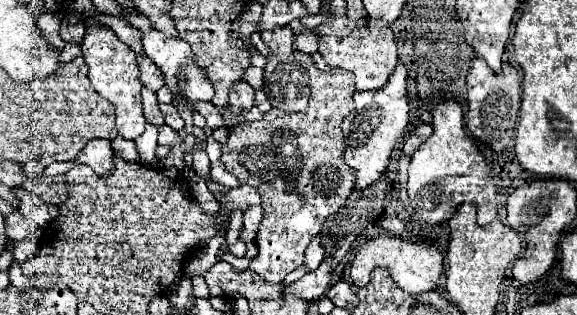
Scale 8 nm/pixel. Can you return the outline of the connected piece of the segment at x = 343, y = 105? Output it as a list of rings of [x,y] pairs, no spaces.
[[[294,51],[294,57],[300,65],[306,68],[310,75],[310,85],[312,85],[312,95],[310,95],[310,105],[304,113],[282,113],[280,109],[270,109],[264,119],[252,121],[252,123],[242,123],[234,127],[224,127],[222,115],[218,109],[210,102],[196,100],[193,104],[206,120],[206,126],[211,130],[225,128],[228,131],[228,141],[222,145],[222,165],[226,171],[238,177],[240,183],[256,187],[256,191],[262,197],[262,221],[256,233],[256,245],[258,245],[258,257],[248,265],[254,273],[258,273],[262,279],[270,283],[280,283],[284,277],[298,269],[304,261],[304,249],[308,243],[320,233],[320,227],[324,219],[332,213],[336,213],[348,195],[352,193],[354,187],[354,173],[352,169],[344,163],[344,135],[340,131],[340,125],[344,117],[354,109],[354,77],[352,73],[344,69],[330,69],[330,71],[320,71],[316,69],[314,61],[310,55],[300,51]]]

